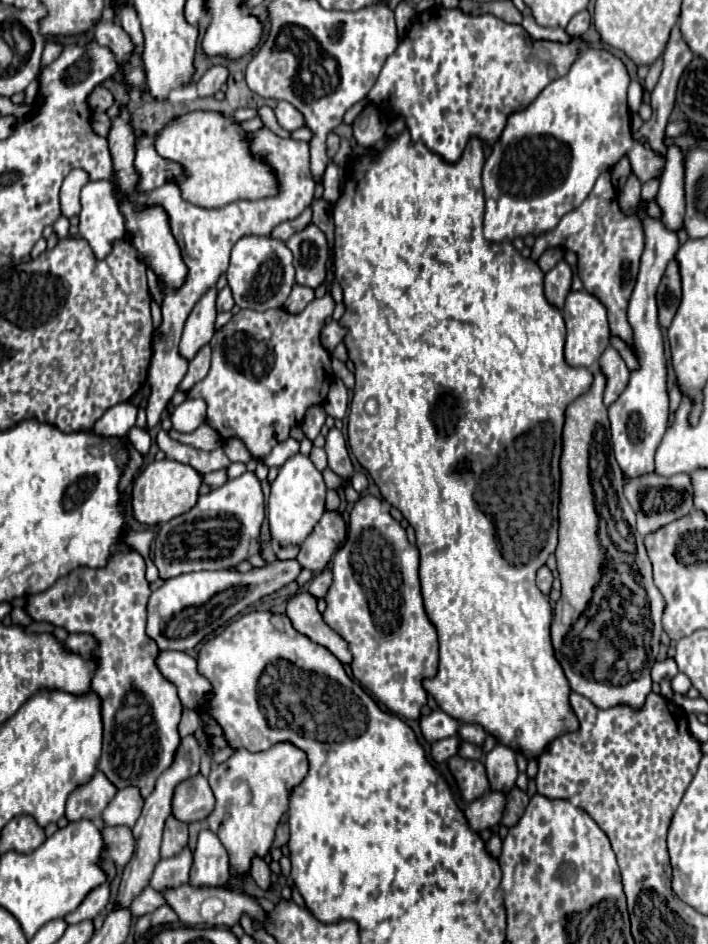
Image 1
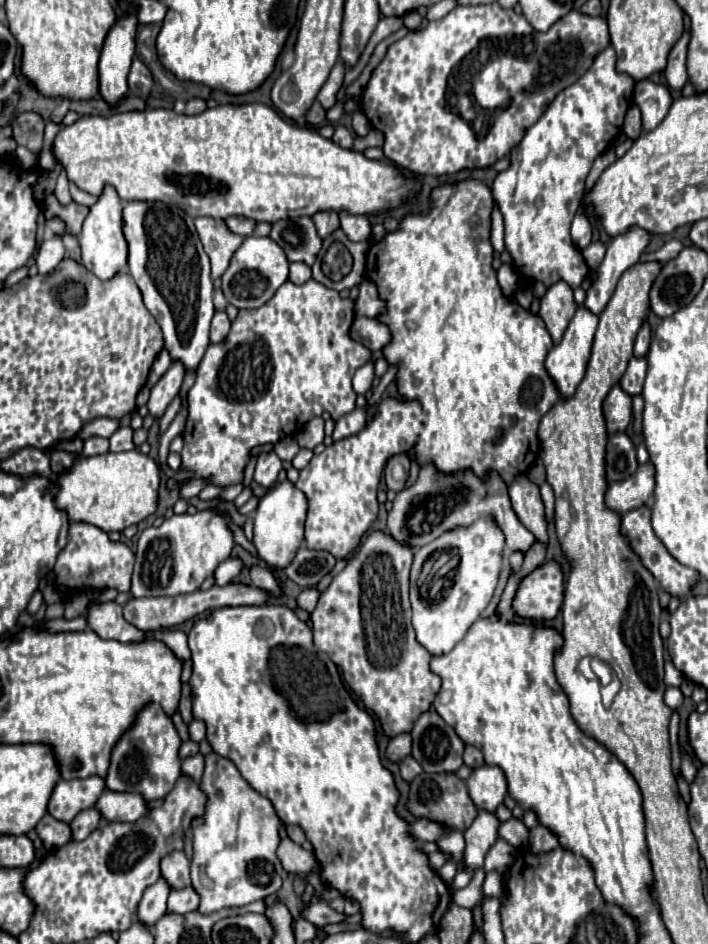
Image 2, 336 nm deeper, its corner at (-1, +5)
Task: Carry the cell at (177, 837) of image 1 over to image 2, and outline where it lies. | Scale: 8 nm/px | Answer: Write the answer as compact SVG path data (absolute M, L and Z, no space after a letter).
M174 851L162 857L160 869L162 869L162 879L166 879L166 883L172 889L184 889L190 885L190 863L184 851Z

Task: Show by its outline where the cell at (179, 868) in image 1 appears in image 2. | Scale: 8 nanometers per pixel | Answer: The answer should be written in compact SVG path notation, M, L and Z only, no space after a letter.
M158 879L154 885L150 885L138 905L138 921L142 921L146 927L154 927L154 921L158 921L162 913L166 913L168 893L170 887L164 879Z

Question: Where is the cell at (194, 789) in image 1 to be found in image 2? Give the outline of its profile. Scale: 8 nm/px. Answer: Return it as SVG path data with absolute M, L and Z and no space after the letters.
M104 789L104 793L96 801L98 813L106 821L136 821L140 819L148 809L146 801L138 793L110 793L110 789Z

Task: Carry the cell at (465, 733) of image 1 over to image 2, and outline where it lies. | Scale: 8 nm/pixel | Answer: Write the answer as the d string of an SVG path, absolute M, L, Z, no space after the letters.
M466 747L464 751L464 765L470 767L470 769L476 769L478 765L484 765L484 757L482 757L482 751L476 749L476 747Z

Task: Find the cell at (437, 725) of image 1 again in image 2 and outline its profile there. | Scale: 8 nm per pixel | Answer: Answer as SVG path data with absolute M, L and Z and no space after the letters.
M402 733L396 735L394 739L390 739L388 747L386 747L386 757L390 761L402 761L404 757L410 755L410 747L412 747L412 737L410 733Z

